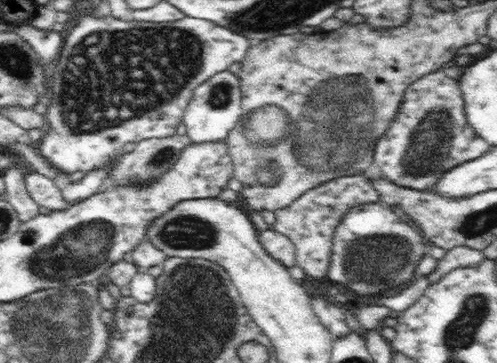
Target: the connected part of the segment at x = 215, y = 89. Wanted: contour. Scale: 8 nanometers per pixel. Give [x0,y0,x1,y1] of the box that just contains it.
[182,71,247,143]

